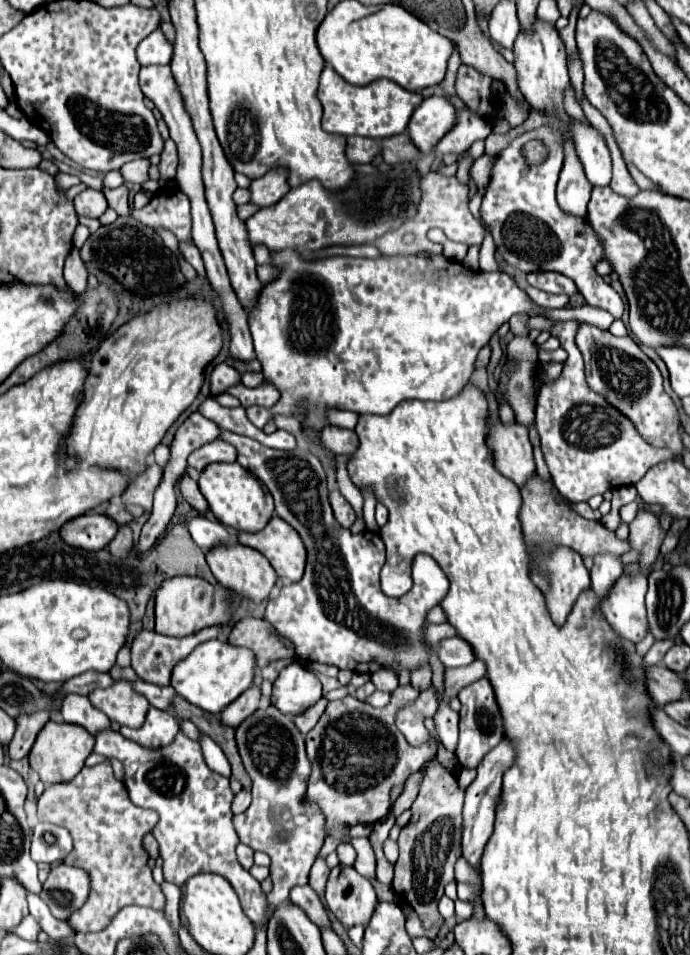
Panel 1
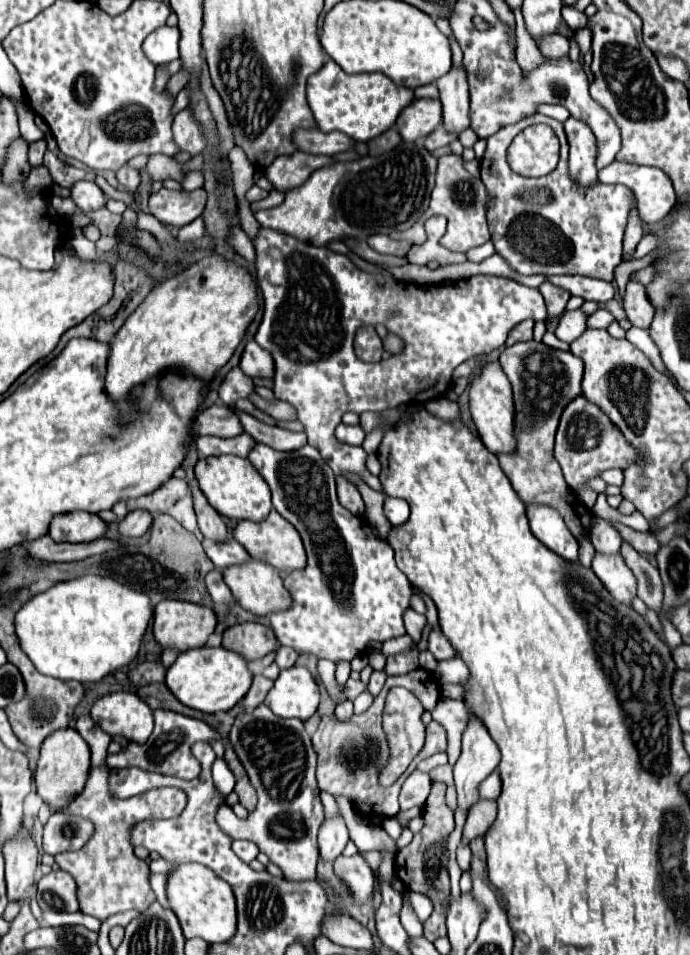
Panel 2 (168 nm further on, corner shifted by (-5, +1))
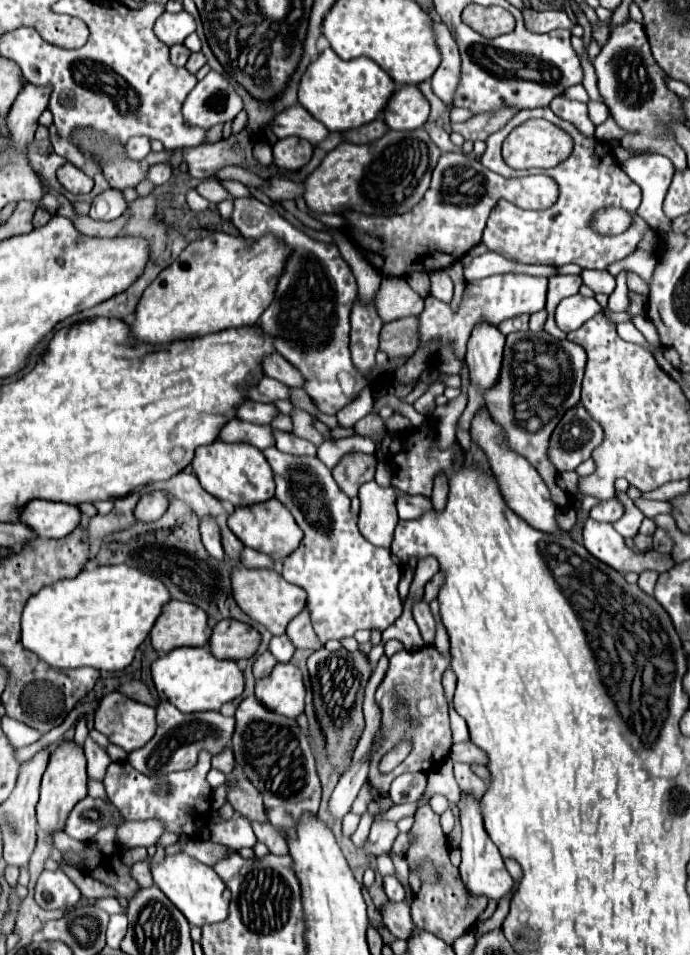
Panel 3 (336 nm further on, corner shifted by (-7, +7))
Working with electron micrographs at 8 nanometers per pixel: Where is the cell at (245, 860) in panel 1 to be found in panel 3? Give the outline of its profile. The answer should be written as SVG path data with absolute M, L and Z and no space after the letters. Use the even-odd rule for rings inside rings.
M235 813L235 817L227 819L227 821L207 823L201 837L209 839L213 843L223 843L223 845L231 847L233 851L239 851L243 847L253 847L257 843L249 819L245 819L243 815L237 815L237 813Z

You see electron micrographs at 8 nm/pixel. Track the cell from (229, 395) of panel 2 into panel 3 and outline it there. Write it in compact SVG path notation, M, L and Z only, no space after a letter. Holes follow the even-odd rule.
M263 377L255 387L249 389L249 399L261 403L273 403L277 399L289 399L289 387L271 377Z

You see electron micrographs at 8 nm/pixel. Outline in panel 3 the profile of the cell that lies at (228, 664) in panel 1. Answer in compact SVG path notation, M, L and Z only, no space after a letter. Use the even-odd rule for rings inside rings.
M179 647L151 663L151 677L161 699L175 705L181 713L219 711L223 703L243 693L243 673L235 661L219 661L205 647Z

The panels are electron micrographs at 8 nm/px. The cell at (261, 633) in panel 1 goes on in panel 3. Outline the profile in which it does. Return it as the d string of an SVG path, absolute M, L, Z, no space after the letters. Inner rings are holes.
M235 619L219 621L213 627L213 633L209 639L211 653L217 659L231 659L231 661L253 657L259 643L261 643L259 633L253 627Z

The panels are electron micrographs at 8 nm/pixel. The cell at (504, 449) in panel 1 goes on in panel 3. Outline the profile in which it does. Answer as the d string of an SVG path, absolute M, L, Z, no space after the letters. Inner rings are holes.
M481 321L471 331L467 343L467 367L471 381L485 393L499 379L505 335L487 321Z

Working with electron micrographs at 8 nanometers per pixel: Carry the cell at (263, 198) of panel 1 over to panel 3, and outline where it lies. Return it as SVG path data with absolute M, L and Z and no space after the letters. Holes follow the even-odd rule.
M299 137L279 139L273 145L273 163L283 169L299 171L303 165L309 163L311 153L313 153L313 145L307 139L299 139Z

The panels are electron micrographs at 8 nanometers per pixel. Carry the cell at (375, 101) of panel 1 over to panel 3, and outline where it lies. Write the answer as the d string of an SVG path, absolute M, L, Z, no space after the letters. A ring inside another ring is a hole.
M325 49L319 57L309 63L299 81L299 103L329 131L347 131L373 121L395 91L393 79L371 59L355 57L343 61L333 49Z

